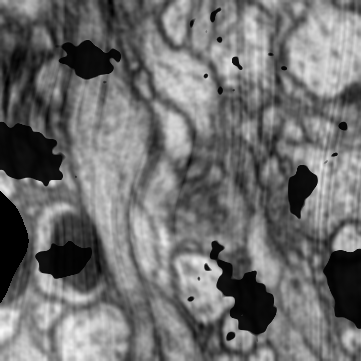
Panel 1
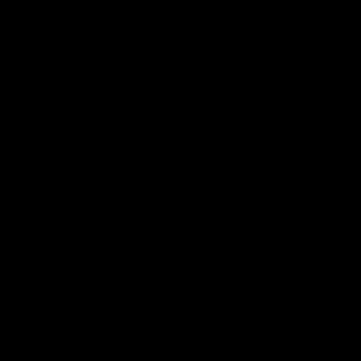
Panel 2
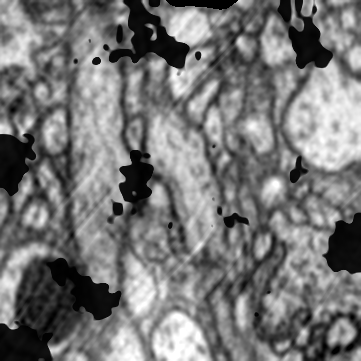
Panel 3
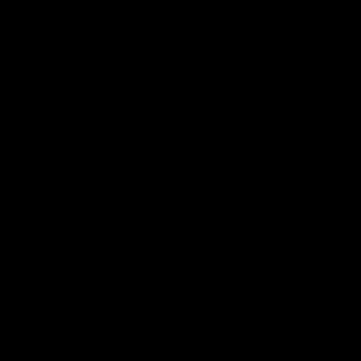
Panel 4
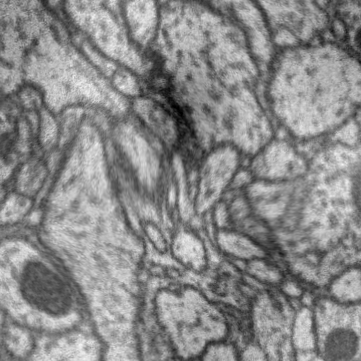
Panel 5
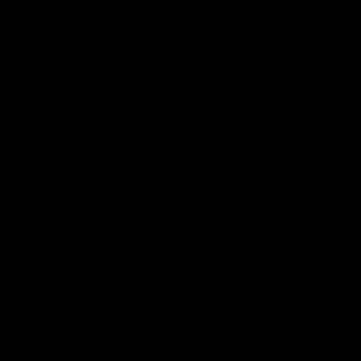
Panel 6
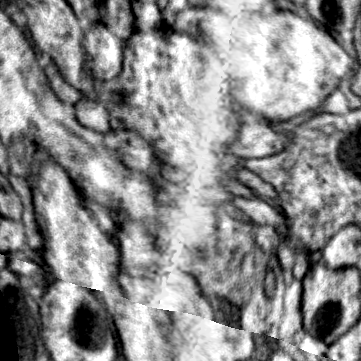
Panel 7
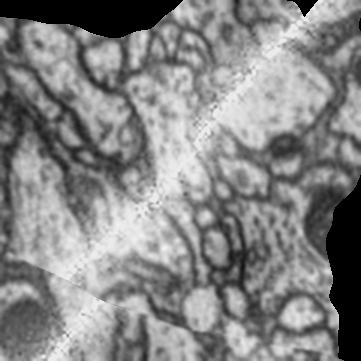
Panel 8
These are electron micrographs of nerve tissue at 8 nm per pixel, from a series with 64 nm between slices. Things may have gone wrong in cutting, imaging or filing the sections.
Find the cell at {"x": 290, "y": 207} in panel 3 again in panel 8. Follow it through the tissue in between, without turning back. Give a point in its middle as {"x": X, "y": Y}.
{"x": 223, "y": 191}

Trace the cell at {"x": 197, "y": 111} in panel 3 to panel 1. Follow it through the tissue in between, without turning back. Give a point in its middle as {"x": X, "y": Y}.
{"x": 201, "y": 29}

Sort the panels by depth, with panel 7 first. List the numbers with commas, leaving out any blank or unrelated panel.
7, 5, 8, 1, 3

